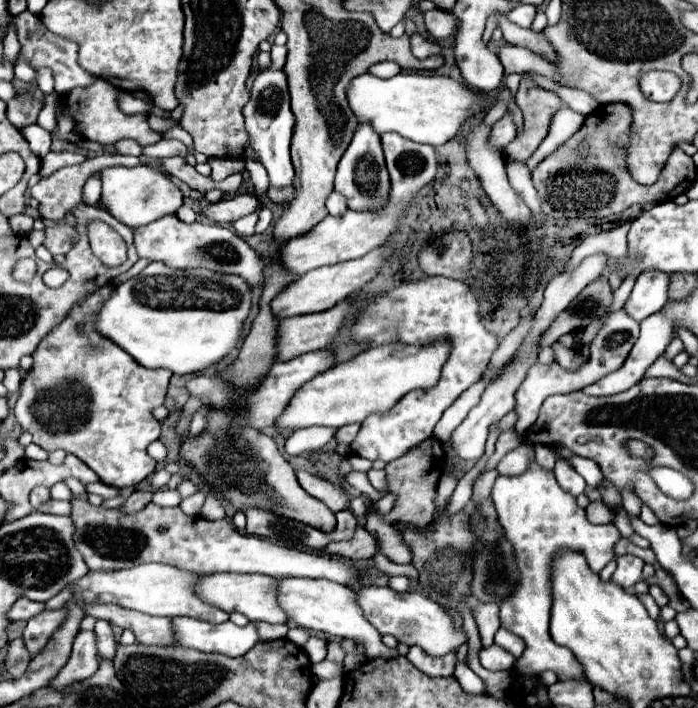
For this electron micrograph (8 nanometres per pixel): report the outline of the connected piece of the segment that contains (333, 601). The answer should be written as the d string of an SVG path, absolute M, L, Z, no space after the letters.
M279 579L279 583L281 583L281 607L285 607L291 623L295 623L295 625L299 625L303 629L329 633L333 637L353 639L365 649L367 659L377 659L377 657L391 659L391 657L395 657L395 649L389 649L389 647L383 645L381 633L363 617L363 611L361 611L359 603L357 603L357 593L353 589L349 589L347 585L333 583L333 581L327 581L327 579Z

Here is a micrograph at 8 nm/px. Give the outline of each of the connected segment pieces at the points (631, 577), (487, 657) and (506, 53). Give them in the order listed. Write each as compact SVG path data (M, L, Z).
M621 555L621 557L617 557L617 569L615 569L611 581L621 585L623 589L629 589L641 579L641 569L643 569L643 561L639 557Z
M497 645L481 649L479 657L481 657L481 665L489 671L509 671L513 669L513 663L515 663L515 657L509 655L507 651L501 651L501 647Z
M505 45L499 49L499 59L505 67L505 75L509 73L527 73L527 71L535 71L537 75L543 75L555 83L561 81L561 75L559 75L559 69L541 59L539 55L535 55L533 51L529 49L523 49L523 47L515 47L515 45Z

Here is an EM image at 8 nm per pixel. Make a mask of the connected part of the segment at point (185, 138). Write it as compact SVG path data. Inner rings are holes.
M178 127L173 129L172 131L168 131L162 133L163 139L178 139L186 145L186 147L193 146L193 139L189 133L187 133L184 129Z

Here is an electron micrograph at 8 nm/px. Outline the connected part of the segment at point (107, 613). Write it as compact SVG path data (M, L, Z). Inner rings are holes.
M93 603L83 607L87 615L97 619L105 619L117 627L131 629L139 643L143 645L175 645L171 619L167 617L153 617L133 609L123 609L113 603Z

